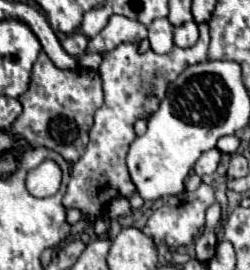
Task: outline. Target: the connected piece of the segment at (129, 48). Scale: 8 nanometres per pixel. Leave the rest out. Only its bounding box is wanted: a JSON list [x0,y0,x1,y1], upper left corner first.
[62,23,208,221]

